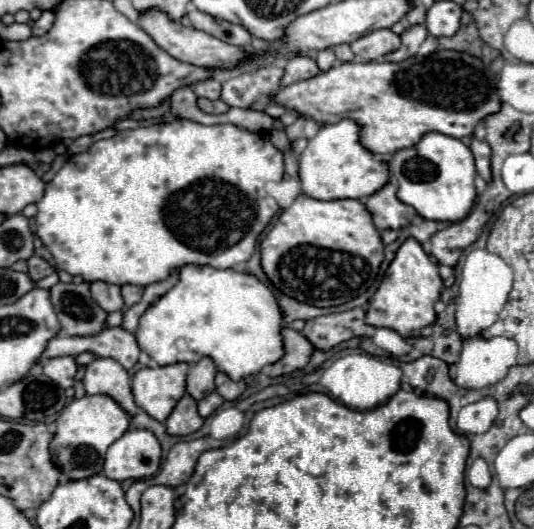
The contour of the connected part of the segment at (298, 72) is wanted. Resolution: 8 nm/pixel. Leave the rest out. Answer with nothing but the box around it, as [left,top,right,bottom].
[281,55,319,85]

